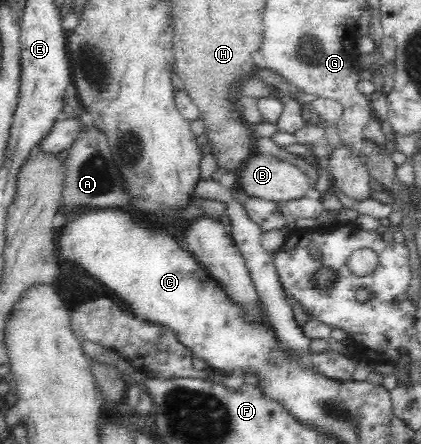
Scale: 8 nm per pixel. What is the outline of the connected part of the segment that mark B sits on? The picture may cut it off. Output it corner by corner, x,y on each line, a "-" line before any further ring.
251,153
241,163
236,171
236,182
245,193
251,197
266,199
284,205
290,199
299,199
308,195
312,191
316,191
320,185
310,187
307,175
293,164
279,159
276,156
265,153

